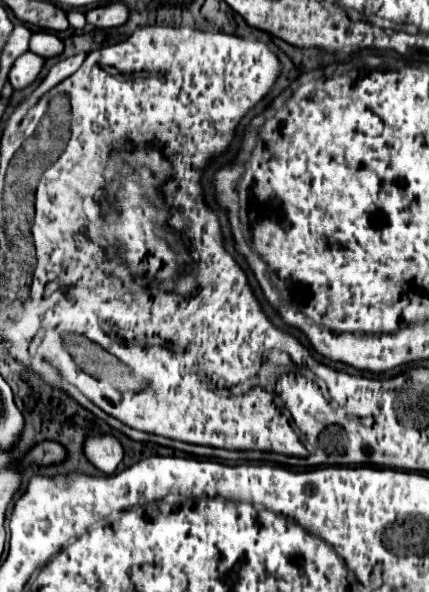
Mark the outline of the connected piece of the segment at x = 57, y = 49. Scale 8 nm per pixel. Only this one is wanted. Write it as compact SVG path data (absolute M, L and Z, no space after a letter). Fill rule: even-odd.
M36 32L36 34L32 34L30 50L34 54L44 56L44 58L54 58L54 56L62 54L64 42L56 34L52 34L52 32Z

